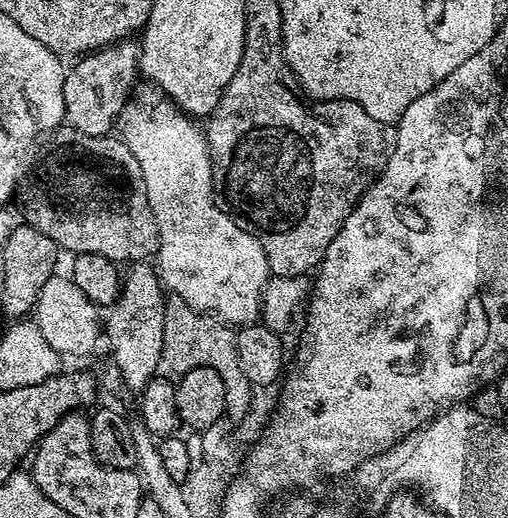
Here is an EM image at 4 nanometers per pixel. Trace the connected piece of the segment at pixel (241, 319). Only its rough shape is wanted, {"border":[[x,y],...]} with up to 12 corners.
{"border":[[163,91],[119,134],[164,289],[256,323],[267,256],[217,207],[206,131]]}

